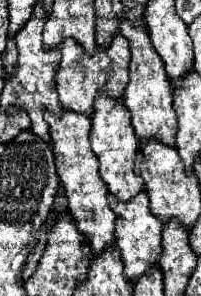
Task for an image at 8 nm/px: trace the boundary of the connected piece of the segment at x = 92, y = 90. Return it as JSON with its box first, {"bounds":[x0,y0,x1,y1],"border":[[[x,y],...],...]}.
{"bounds":[56,34,130,116],"border":[[[120,34],[112,40],[110,48],[106,50],[98,48],[94,56],[88,56],[88,52],[84,52],[84,48],[76,44],[76,40],[66,40],[62,44],[62,62],[56,72],[56,92],[60,96],[60,106],[76,114],[92,116],[94,100],[100,92],[120,100],[128,84],[128,64],[130,64],[130,44]]]}

